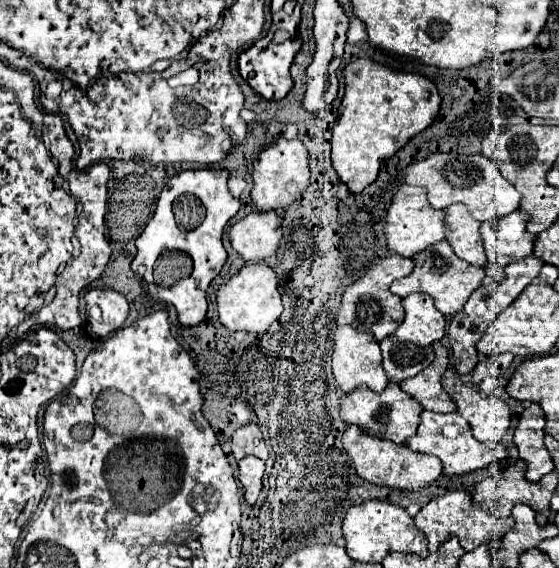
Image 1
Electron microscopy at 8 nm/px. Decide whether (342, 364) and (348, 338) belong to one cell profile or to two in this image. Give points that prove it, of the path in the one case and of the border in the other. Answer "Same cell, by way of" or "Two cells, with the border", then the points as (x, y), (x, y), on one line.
Same cell, by way of (344, 351)

